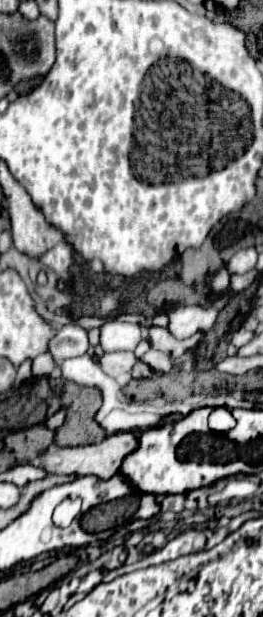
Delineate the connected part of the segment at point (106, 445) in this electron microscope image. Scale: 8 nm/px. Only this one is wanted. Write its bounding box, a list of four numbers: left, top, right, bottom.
[35,432,139,480]

